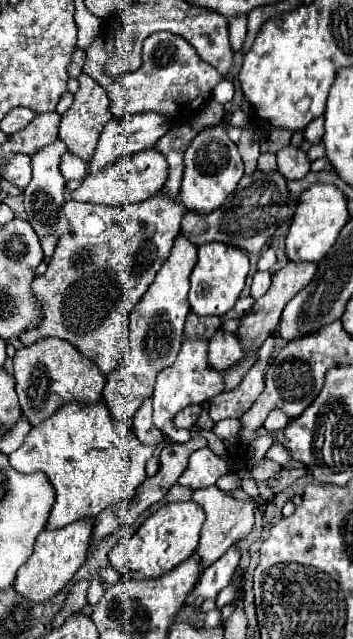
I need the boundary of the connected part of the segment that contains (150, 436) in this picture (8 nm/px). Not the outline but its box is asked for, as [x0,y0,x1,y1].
[133,397,161,445]

